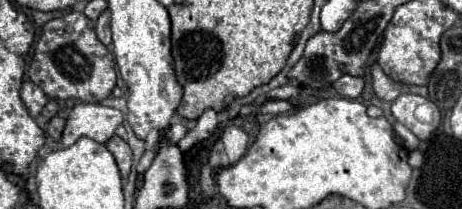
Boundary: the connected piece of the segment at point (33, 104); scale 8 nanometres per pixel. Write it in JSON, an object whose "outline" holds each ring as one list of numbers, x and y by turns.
{"outline":[[24,81,24,83,22,83,20,97,22,97,22,101,24,101,24,105,28,107,28,111,30,111,32,117,38,117,40,111,44,109,46,101,48,101,46,95,44,95,44,91,42,91,38,85,34,85,32,81]]}

